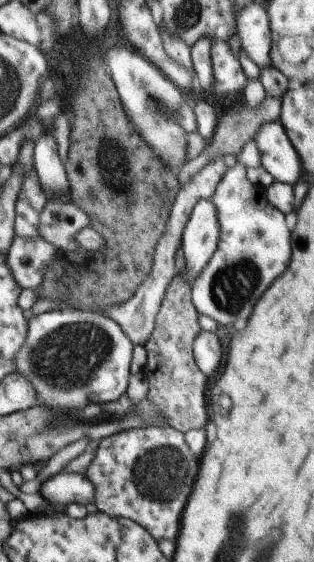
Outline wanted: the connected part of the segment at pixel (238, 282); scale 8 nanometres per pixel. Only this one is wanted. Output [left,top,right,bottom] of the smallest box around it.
[193,162,292,325]

